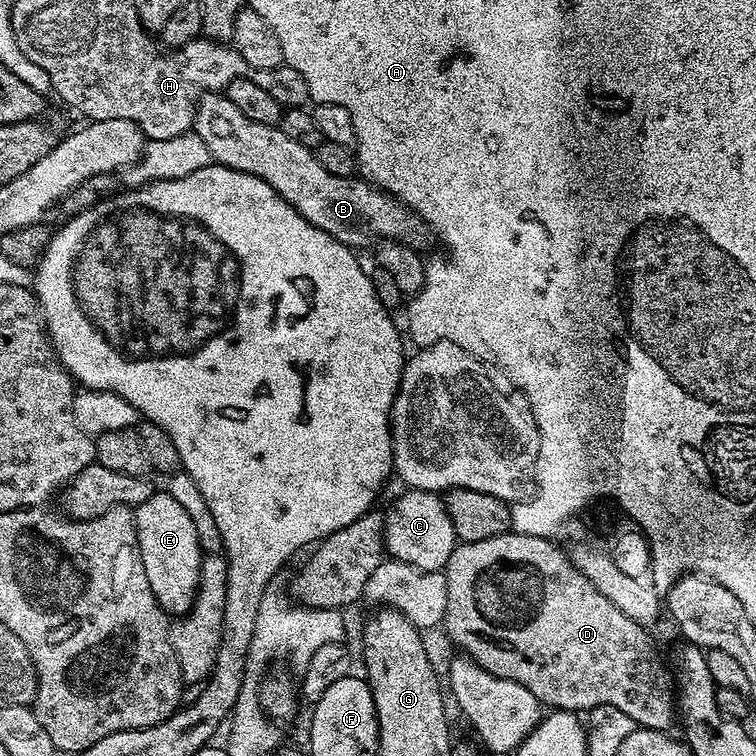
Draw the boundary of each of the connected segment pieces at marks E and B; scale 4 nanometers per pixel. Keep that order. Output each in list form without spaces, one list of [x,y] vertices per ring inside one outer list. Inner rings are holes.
[[[156,490],[146,502],[135,505],[136,537],[138,550],[142,554],[142,567],[146,569],[146,579],[150,581],[150,590],[154,590],[154,598],[163,606],[169,617],[179,618],[191,610],[196,600],[196,591],[200,588],[200,561],[202,549],[198,542],[198,530],[194,530],[194,522],[190,522],[190,514],[182,510],[182,506],[174,498],[170,498],[167,490]]]
[[[205,92],[198,100],[198,107],[195,114],[194,132],[201,136],[209,151],[211,159],[218,164],[225,164],[227,168],[242,170],[246,174],[254,174],[270,186],[278,195],[292,204],[302,215],[314,226],[326,230],[338,242],[342,242],[347,248],[361,250],[367,246],[371,240],[375,242],[408,242],[411,236],[416,236],[422,229],[422,221],[411,208],[401,204],[394,196],[388,195],[375,184],[369,184],[363,178],[353,178],[350,176],[335,176],[330,174],[318,162],[315,151],[306,146],[298,146],[294,138],[286,138],[286,134],[274,124],[259,124],[246,118],[246,114],[241,114],[238,106],[230,102],[227,94],[220,92]]]

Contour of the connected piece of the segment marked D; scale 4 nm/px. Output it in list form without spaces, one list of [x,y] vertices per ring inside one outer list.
[[[511,531],[498,534],[498,538],[482,538],[482,542],[457,543],[450,554],[450,562],[442,569],[446,578],[446,614],[442,628],[447,639],[453,640],[460,647],[457,649],[463,655],[469,656],[475,664],[482,666],[482,670],[498,678],[518,682],[518,686],[526,686],[526,690],[530,690],[530,694],[534,694],[534,698],[538,698],[541,705],[549,709],[584,714],[594,706],[614,706],[622,710],[622,714],[630,714],[630,718],[634,718],[636,725],[641,728],[668,732],[671,729],[672,716],[674,720],[678,712],[674,703],[674,676],[669,665],[668,668],[664,665],[655,642],[648,637],[649,629],[643,624],[634,622],[634,618],[622,614],[622,610],[618,610],[618,606],[614,606],[614,602],[610,602],[610,598],[606,598],[606,594],[602,594],[602,590],[598,590],[598,586],[594,586],[594,582],[590,582],[590,578],[586,578],[586,574],[582,574],[582,570],[574,566],[571,555],[565,549],[563,552],[555,544],[556,542],[555,539],[546,536],[527,536]]]

